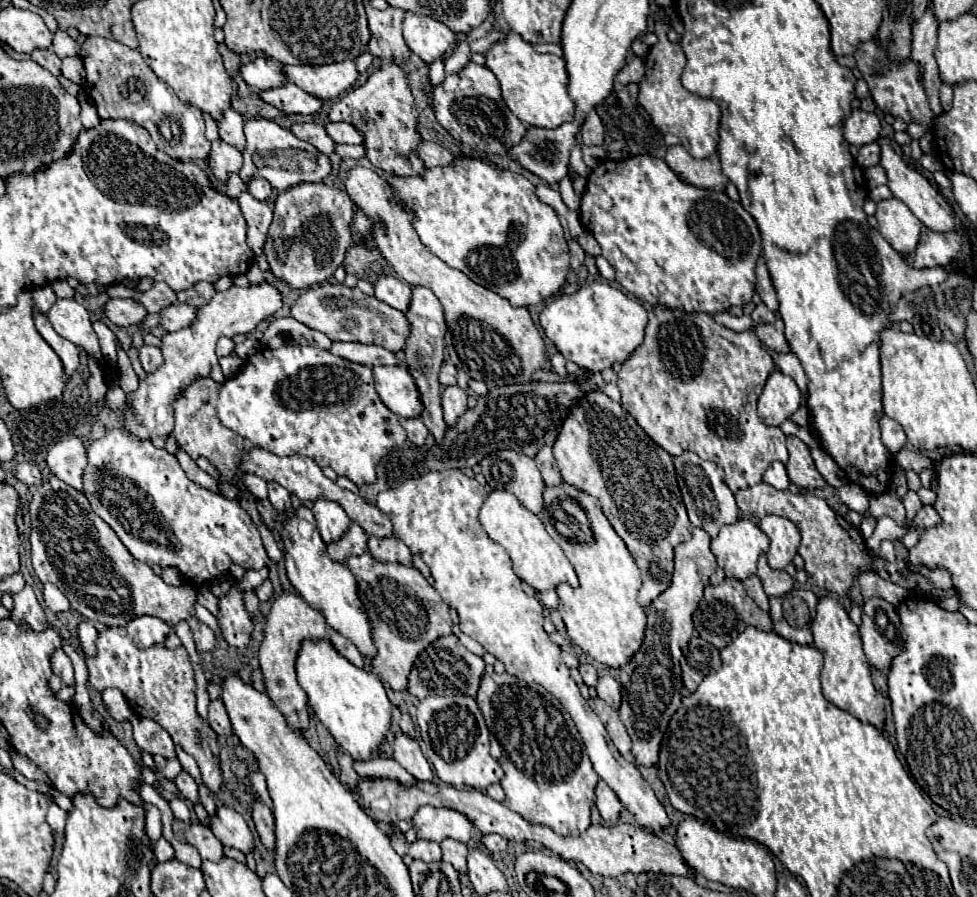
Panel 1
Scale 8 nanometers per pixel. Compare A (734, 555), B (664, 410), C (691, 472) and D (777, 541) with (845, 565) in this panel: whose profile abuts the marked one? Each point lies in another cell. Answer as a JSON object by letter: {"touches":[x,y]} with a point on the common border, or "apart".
{"A":{"touches":[750,517]},"B":{"touches":[747,486]},"C":{"touches":[736,505]},"D":{"touches":[790,522]}}

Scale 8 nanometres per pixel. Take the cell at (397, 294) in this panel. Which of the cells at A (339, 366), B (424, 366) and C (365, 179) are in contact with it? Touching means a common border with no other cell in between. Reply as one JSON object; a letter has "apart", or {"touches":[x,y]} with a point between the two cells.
{"A":"apart","B":{"touches":[410,299]},"C":{"touches":[404,280]}}

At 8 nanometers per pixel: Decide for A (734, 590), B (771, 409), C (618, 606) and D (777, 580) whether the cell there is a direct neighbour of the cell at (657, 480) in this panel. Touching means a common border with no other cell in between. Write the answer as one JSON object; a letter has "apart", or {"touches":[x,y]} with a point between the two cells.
{"A":"apart","B":"apart","C":{"touches":[618,536]},"D":"apart"}

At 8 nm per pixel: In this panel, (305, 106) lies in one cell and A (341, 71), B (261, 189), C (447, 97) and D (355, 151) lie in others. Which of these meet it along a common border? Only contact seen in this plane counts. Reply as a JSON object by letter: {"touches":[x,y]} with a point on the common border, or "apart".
{"A":{"touches":[305,90]},"B":"apart","C":"apart","D":"apart"}

